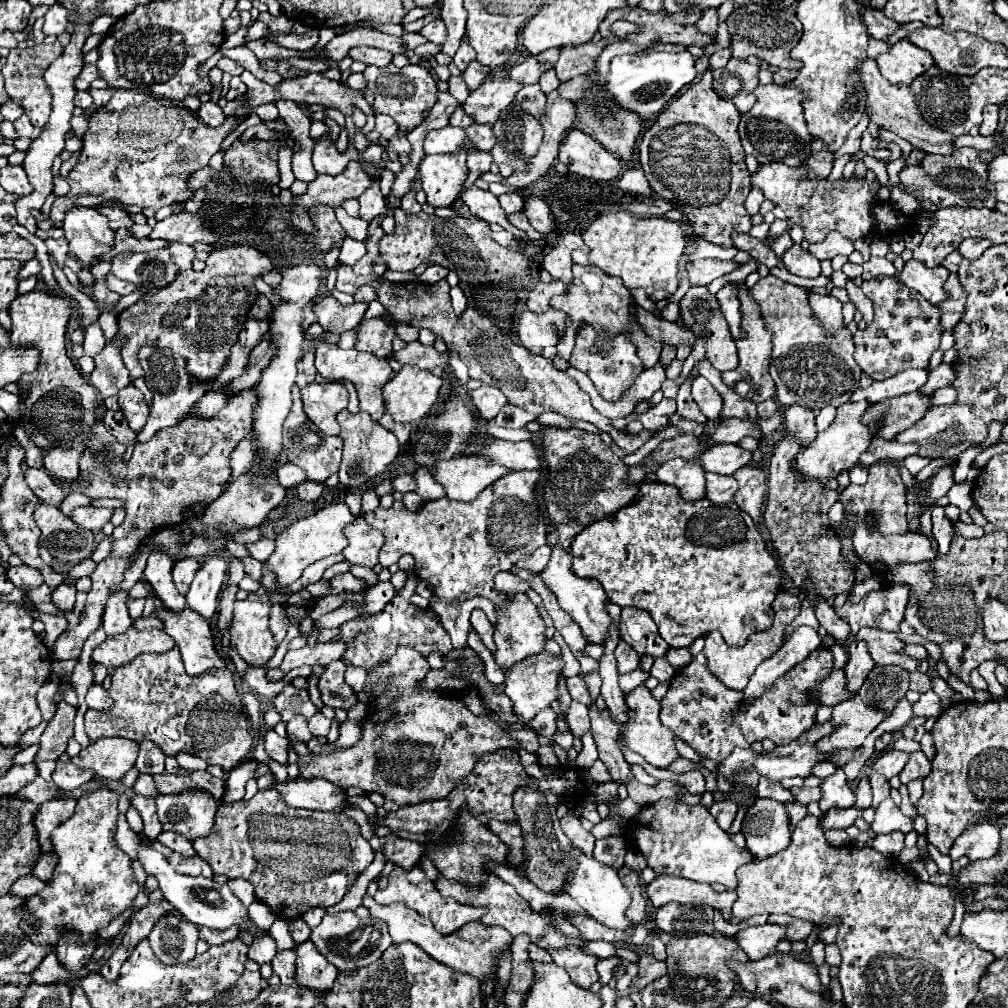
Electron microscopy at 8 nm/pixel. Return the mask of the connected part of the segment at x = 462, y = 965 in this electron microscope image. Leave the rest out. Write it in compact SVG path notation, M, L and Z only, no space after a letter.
M366 894L362 905L370 911L372 917L380 917L380 919L384 919L388 923L388 929L390 929L390 935L392 935L394 943L412 941L418 947L422 947L428 955L432 955L436 961L444 963L446 967L450 967L450 969L454 969L458 973L472 975L478 981L494 979L494 983L498 983L498 959L512 945L512 937L504 929L500 929L500 927L488 927L486 929L480 921L472 921L472 923L466 923L460 931L454 931L452 935L442 935L442 933L438 933L434 929L430 919L416 915L416 911L404 907L402 903L378 905L374 901L374 897Z

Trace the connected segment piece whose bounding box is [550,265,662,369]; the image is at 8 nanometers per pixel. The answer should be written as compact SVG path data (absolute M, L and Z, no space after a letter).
M574 265L574 281L572 287L568 287L566 295L556 295L552 297L550 303L554 309L566 313L572 321L574 331L580 331L582 327L590 325L594 327L596 333L608 333L608 337L616 337L616 335L630 335L630 341L636 345L638 357L642 359L644 369L650 369L654 365L658 365L660 361L660 351L662 351L662 343L650 339L644 329L640 327L640 323L636 321L636 317L632 317L632 307L634 307L634 299L632 293L622 285L620 279L604 275L598 267L582 267L582 265Z

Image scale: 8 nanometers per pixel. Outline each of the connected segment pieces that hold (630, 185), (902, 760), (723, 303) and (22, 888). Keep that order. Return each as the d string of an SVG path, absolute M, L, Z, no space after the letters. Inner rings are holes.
M630 169L618 179L618 187L630 193L640 193L640 195L650 195L652 189L648 187L648 181L644 177L642 169Z
M888 751L888 753L884 753L884 755L872 765L872 769L874 769L876 773L884 775L886 779L892 779L894 775L898 775L898 773L904 769L908 757L910 757L910 753L904 753L904 751Z
M726 283L726 287L716 293L716 297L720 299L720 307L722 307L722 311L724 311L724 317L726 317L728 325L730 325L730 331L732 331L734 339L738 339L742 315L740 315L740 303L738 303L738 299L736 299L736 289L734 289L734 285L732 285L732 283Z
M26 875L26 877L20 877L14 885L12 885L12 891L18 895L18 897L30 897L30 895L36 895L38 891L44 889L44 883L34 877L34 875Z

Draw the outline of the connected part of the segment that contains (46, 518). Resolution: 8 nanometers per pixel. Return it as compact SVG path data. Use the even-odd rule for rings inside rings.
M38 505L34 511L34 521L42 531L40 543L44 543L44 547L54 559L78 563L92 555L96 547L94 533L76 525L56 507Z

